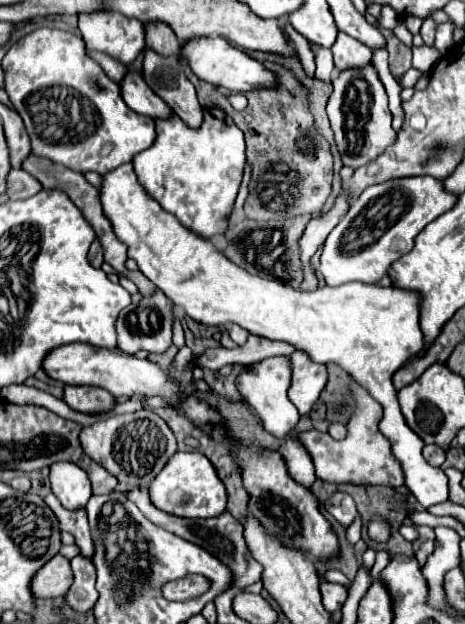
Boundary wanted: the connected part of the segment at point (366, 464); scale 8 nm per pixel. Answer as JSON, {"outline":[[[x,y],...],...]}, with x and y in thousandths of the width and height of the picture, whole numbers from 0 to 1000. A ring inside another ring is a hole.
{"outline":[[[757,607],[757,630],[761,630],[761,655],[753,662],[753,671],[744,678],[744,700],[723,707],[705,694],[688,694],[680,688],[645,694],[649,710],[671,729],[675,748],[680,748],[680,764],[701,771],[701,774],[757,774],[757,777],[826,777],[826,780],[865,780],[869,777],[869,758],[856,742],[856,736],[843,729],[839,707],[817,694],[813,678],[822,671],[822,652],[809,639],[800,639],[778,617],[770,617]]]}

